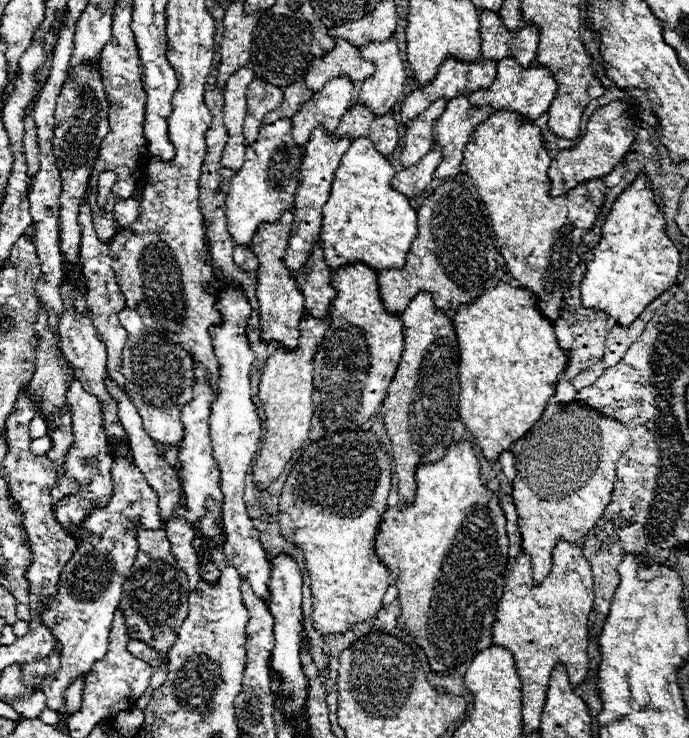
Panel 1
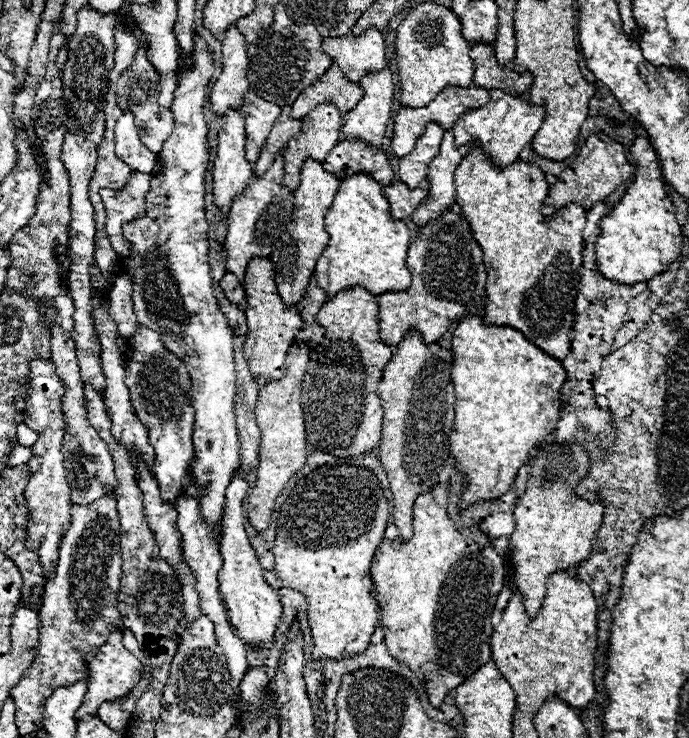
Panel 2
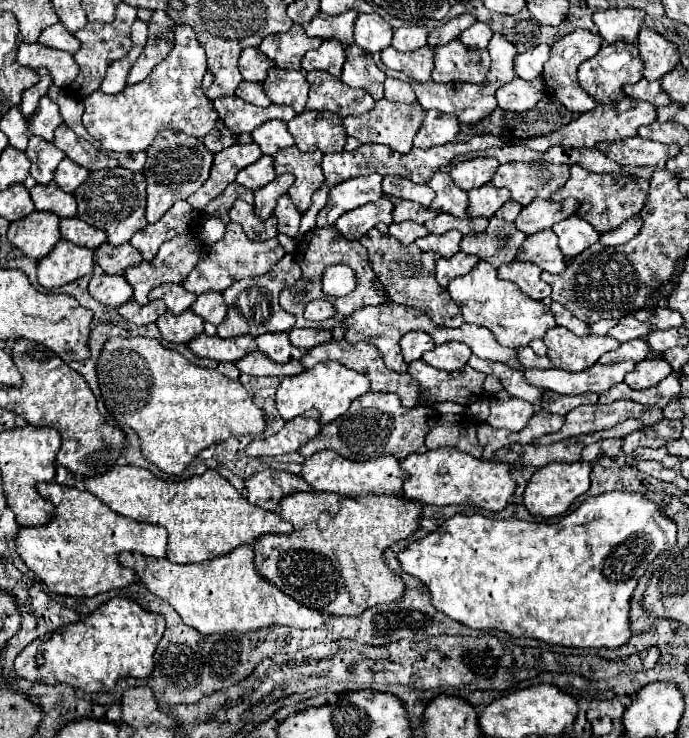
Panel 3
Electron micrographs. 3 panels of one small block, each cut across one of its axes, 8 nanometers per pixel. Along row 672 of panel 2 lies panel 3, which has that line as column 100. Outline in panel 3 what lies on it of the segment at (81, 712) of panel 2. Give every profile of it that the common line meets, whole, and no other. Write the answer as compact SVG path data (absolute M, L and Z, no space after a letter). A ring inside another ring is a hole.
M174 26L174 48L172 52L168 54L168 58L164 62L160 62L152 74L140 82L140 84L134 84L134 86L126 86L120 94L104 94L104 92L92 92L90 96L84 98L84 116L82 116L82 122L84 122L84 128L102 144L104 150L110 150L110 152L140 152L140 150L146 150L156 134L160 130L182 130L184 134L188 136L194 136L194 138L204 138L218 121L218 114L214 108L212 102L204 96L202 92L202 78L206 74L206 54L204 54L204 48L200 46L196 34L192 28L186 28L186 26Z

